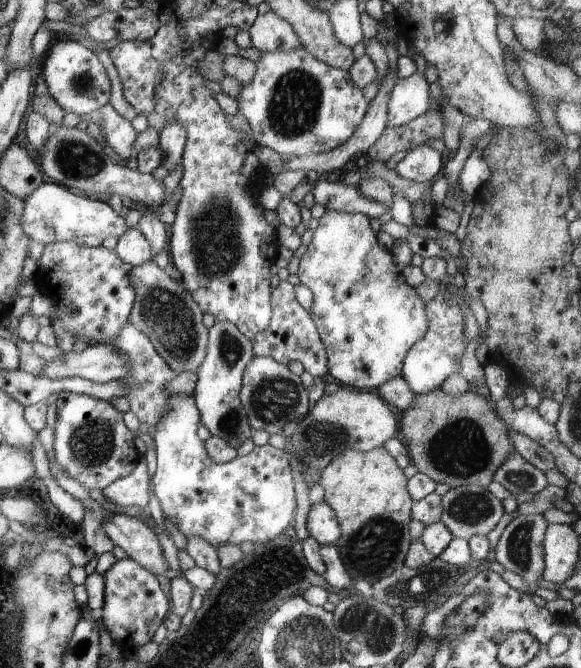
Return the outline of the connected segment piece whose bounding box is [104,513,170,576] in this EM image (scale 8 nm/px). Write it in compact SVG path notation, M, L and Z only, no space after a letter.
M112 513L111 517L104 522L104 530L115 546L120 546L130 559L137 562L142 568L152 572L152 574L160 576L160 574L163 575L166 570L170 569L158 538L148 524L122 513Z

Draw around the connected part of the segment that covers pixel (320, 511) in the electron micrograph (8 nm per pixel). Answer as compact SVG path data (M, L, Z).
M326 501L312 505L306 519L306 528L308 534L321 545L334 545L341 535L341 528L335 512Z

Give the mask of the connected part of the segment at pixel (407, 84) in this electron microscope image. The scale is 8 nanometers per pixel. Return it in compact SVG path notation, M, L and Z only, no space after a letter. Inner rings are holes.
M418 70L407 78L398 79L387 102L388 125L399 127L408 124L411 120L418 118L434 105L428 91L429 84L424 73Z

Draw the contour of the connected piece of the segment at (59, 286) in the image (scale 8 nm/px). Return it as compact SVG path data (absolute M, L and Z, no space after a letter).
M75 240L74 241L60 241L57 243L50 243L47 244L44 247L44 252L42 254L42 256L40 256L40 258L37 261L37 277L35 278L36 281L36 285L38 286L38 292L46 294L47 296L49 296L51 298L51 301L53 302L53 306L54 306L54 313L51 316L51 324L50 326L52 327L52 321L55 321L56 323L59 323L62 327L65 328L66 331L70 331L72 333L72 336L75 338L75 340L77 338L80 338L80 340L83 340L84 342L87 342L89 344L89 346L92 345L105 345L106 343L112 343L113 340L119 335L120 329L124 326L127 325L129 323L129 316L136 298L136 291L132 288L132 283L131 283L131 270L133 269L133 266L131 264L128 264L127 262L124 262L117 254L115 249L106 249L106 247L100 246L100 247L89 247L86 245L82 245L80 243L77 243Z

